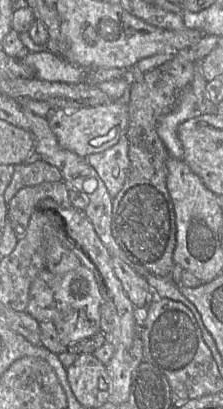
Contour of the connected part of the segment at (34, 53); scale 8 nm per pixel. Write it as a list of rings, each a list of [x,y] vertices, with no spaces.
[[[28,32],[20,33],[19,38],[29,50],[22,61],[36,70],[35,78],[49,82],[83,82],[83,73],[80,67],[34,43]]]

